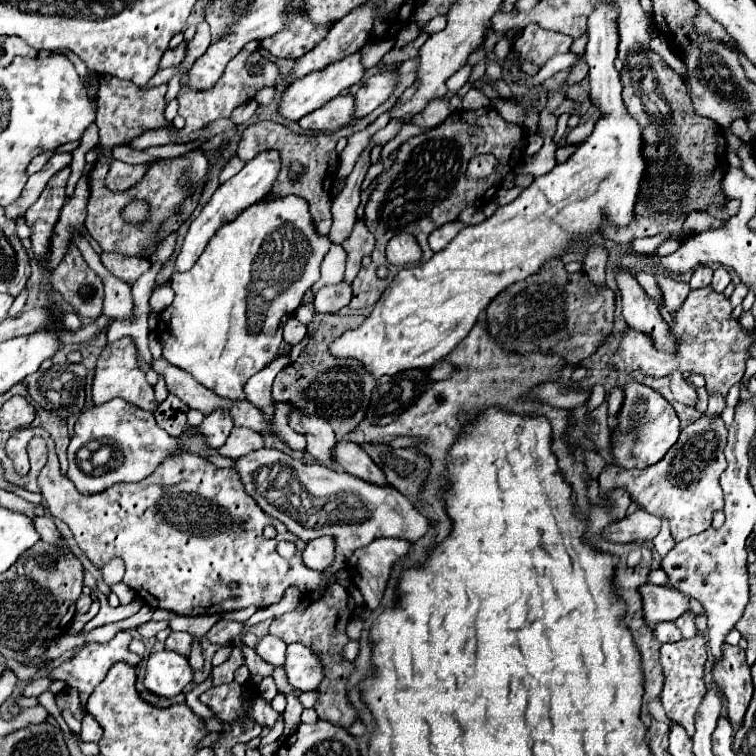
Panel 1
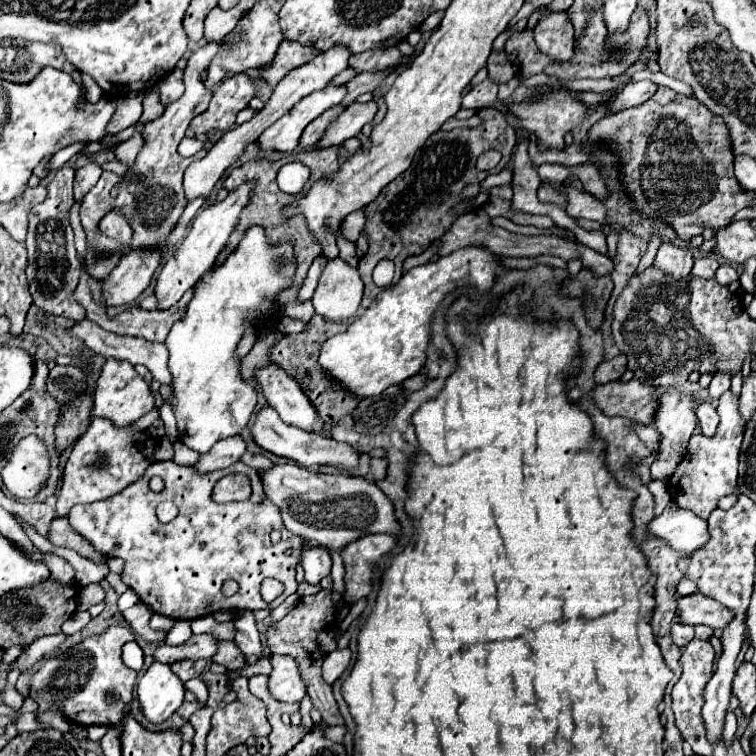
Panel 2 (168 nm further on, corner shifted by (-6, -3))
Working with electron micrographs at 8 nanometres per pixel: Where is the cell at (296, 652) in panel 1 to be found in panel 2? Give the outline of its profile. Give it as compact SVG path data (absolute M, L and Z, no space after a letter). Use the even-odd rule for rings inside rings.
M271 656L271 674L267 688L279 702L299 702L305 696L305 684L299 676L297 662L291 656Z

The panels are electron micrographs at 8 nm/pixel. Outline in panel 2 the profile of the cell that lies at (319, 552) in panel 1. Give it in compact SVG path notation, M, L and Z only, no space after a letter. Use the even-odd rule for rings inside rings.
M313 546L303 550L303 568L305 568L305 582L319 584L331 572L331 556L329 550Z

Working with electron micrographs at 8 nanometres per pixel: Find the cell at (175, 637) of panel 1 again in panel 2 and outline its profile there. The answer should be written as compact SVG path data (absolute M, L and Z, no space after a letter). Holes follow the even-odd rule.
M183 660L183 662L175 662L171 666L171 670L177 674L177 678L181 678L181 682L185 684L191 678L197 678L203 674L203 668L207 666L207 660Z

